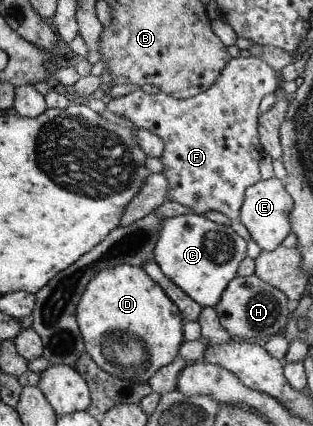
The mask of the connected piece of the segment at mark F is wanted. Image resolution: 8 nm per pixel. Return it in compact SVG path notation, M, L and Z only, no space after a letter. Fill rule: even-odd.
M240 54L229 59L207 90L191 98L179 100L162 92L147 94L141 89L133 89L126 95L109 101L106 109L161 139L163 148L159 160L162 164L161 174L167 182L167 202L177 202L197 215L216 211L225 214L229 220L235 220L239 217L244 190L260 179L257 164L265 155L257 134L259 102L276 88L277 76L268 64L255 56Z

